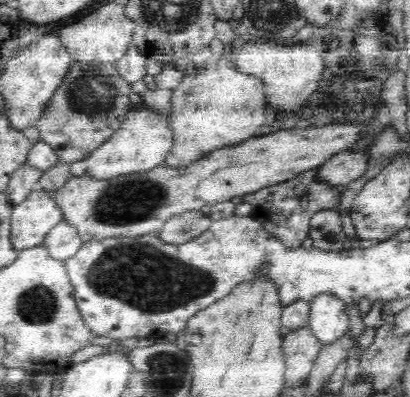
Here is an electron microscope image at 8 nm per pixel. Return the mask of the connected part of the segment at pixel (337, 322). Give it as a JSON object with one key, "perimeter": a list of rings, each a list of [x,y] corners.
{"perimeter":[[[319,291],[310,300],[308,325],[325,344],[341,337],[349,327],[346,303],[330,291]]]}

